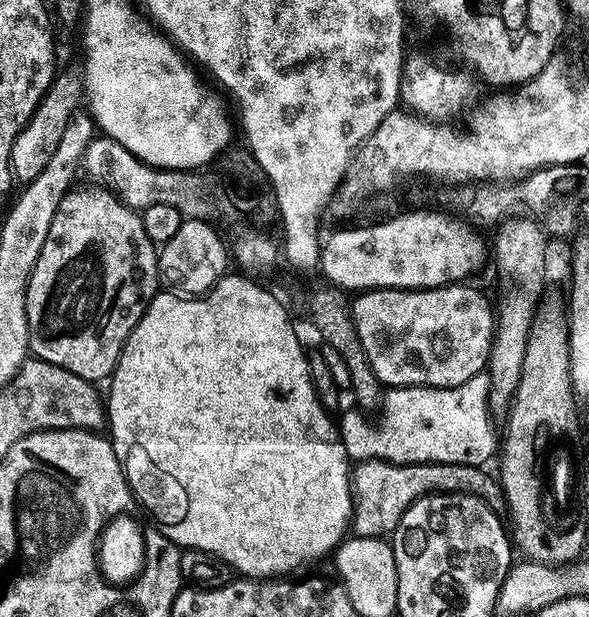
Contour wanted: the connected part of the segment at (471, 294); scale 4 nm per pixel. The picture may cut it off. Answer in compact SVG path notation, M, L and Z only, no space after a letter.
M461 282L436 289L374 288L361 291L355 297L357 300L351 301L354 330L374 374L384 386L392 390L414 386L453 388L487 369L497 317L493 302L491 304L478 289L468 286Z

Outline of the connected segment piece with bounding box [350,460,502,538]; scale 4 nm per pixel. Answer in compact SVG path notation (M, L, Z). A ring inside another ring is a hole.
M361 460L352 468L352 522L351 531L356 536L375 536L377 538L391 537L398 522L402 522L402 514L415 500L436 493L469 492L479 496L487 504L496 506L501 503L502 493L499 479L492 476L483 467L475 464L391 464L385 460Z

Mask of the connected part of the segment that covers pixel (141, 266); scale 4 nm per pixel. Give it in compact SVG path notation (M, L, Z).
M80 188L65 192L56 207L54 218L50 222L50 230L46 234L46 242L42 242L42 250L38 254L38 262L28 279L26 290L26 318L28 319L28 346L31 355L37 360L45 360L54 366L62 366L70 370L70 374L78 374L83 380L93 382L107 381L116 371L116 364L120 361L120 355L124 344L130 338L134 326L142 318L144 311L148 309L148 303L158 291L158 248L152 243L144 229L144 221L141 213L135 208L130 208L123 203L112 190L102 188Z

